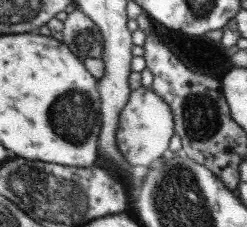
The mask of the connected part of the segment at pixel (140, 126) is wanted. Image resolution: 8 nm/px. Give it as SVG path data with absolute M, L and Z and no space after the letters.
M141 86L131 91L129 100L122 108L118 127L118 149L124 155L126 163L130 165L152 165L156 159L161 159L169 151L171 137L175 134L174 117L170 106L164 99L158 96L152 89Z

